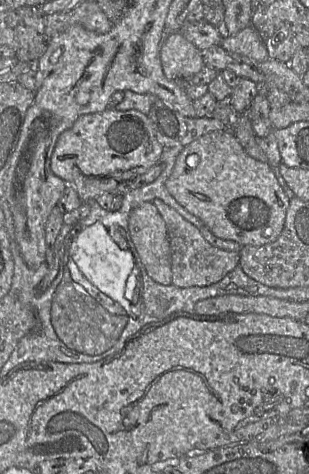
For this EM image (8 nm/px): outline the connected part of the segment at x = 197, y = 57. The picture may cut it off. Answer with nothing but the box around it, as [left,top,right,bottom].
[160,32,204,80]

